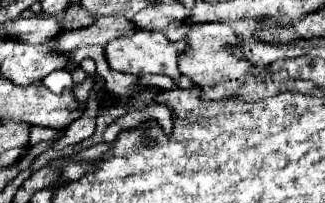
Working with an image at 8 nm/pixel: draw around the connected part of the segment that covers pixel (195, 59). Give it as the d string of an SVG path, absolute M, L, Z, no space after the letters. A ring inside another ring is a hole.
M191 24L191 32L185 38L187 50L179 58L179 70L183 76L189 76L201 90L205 90L205 98L221 100L221 98L243 98L257 100L257 76L251 76L247 68L251 66L245 60L239 60L225 44L235 44L235 32L225 24ZM201 80L201 82L199 82ZM207 80L215 80L207 82Z

